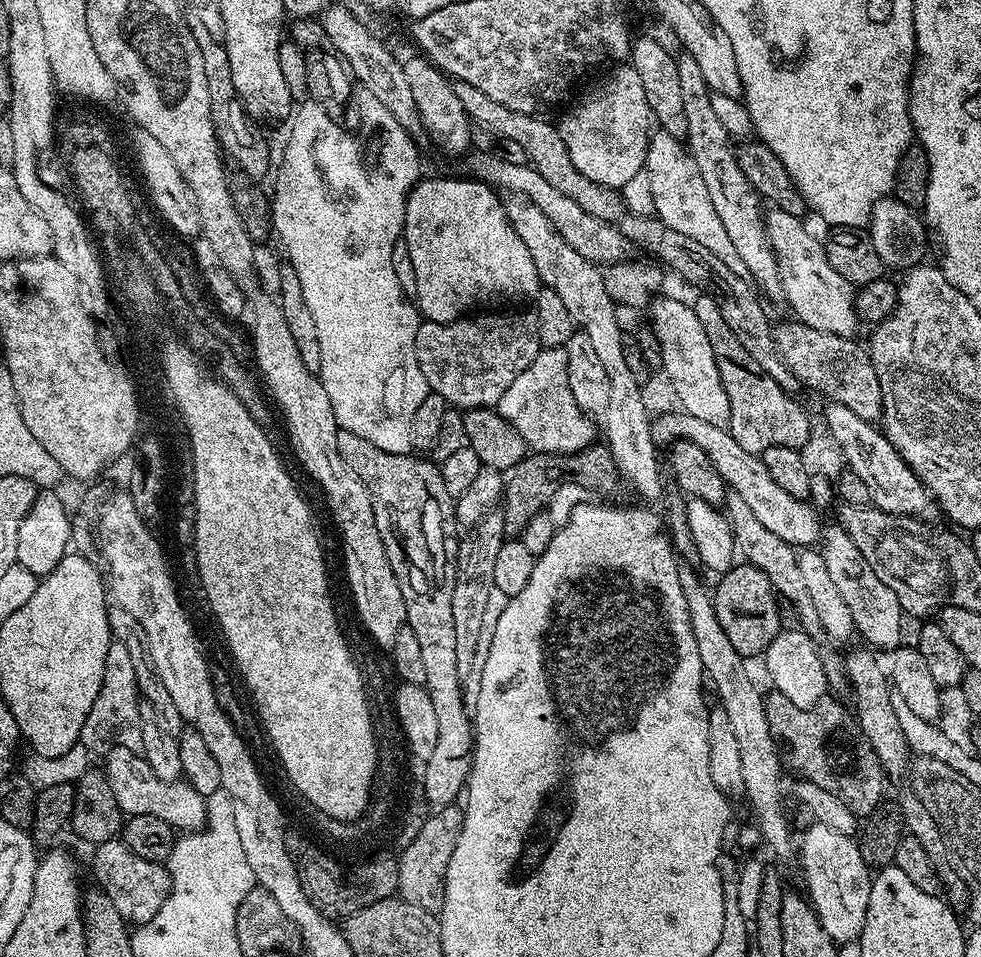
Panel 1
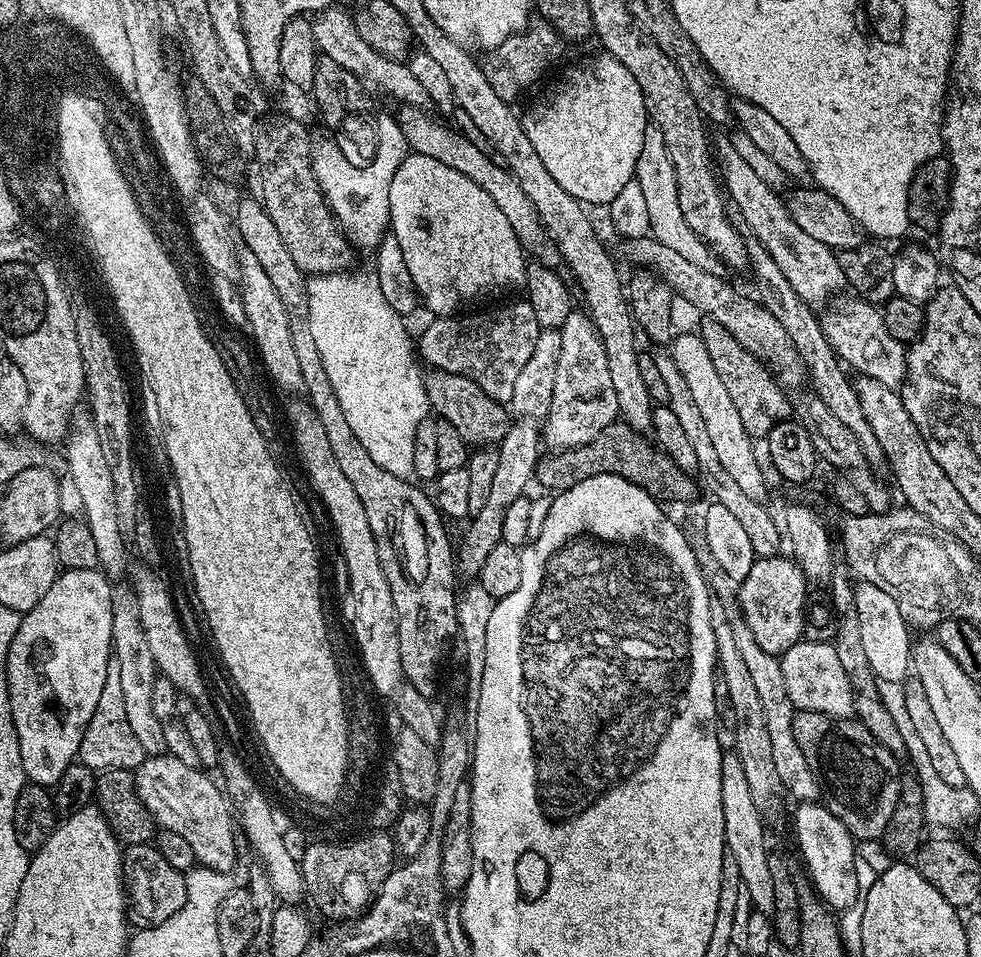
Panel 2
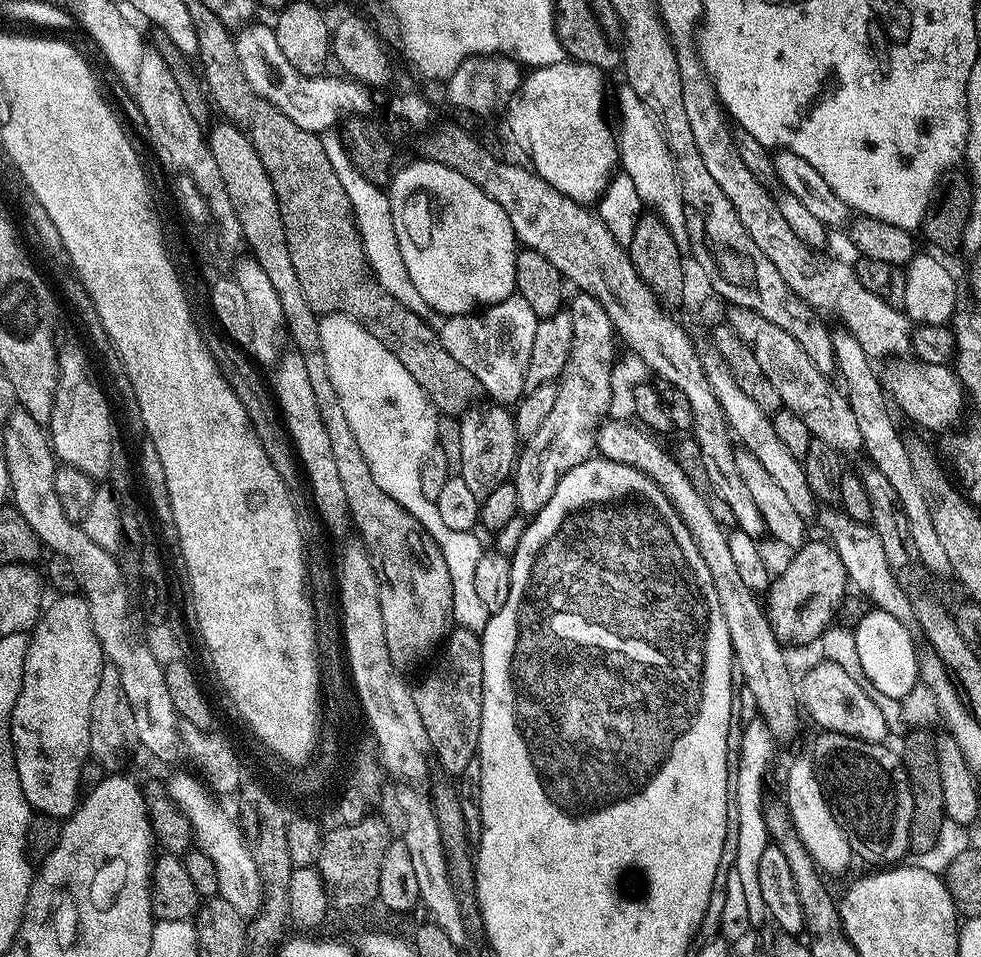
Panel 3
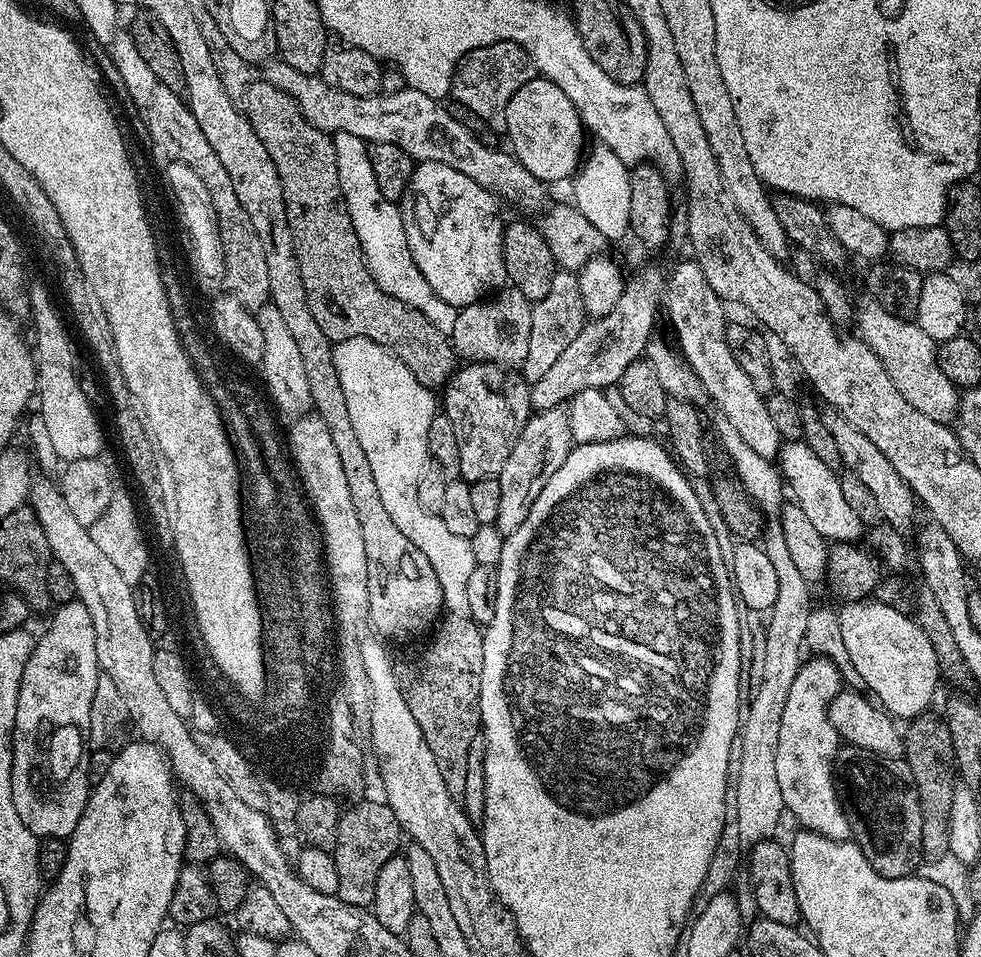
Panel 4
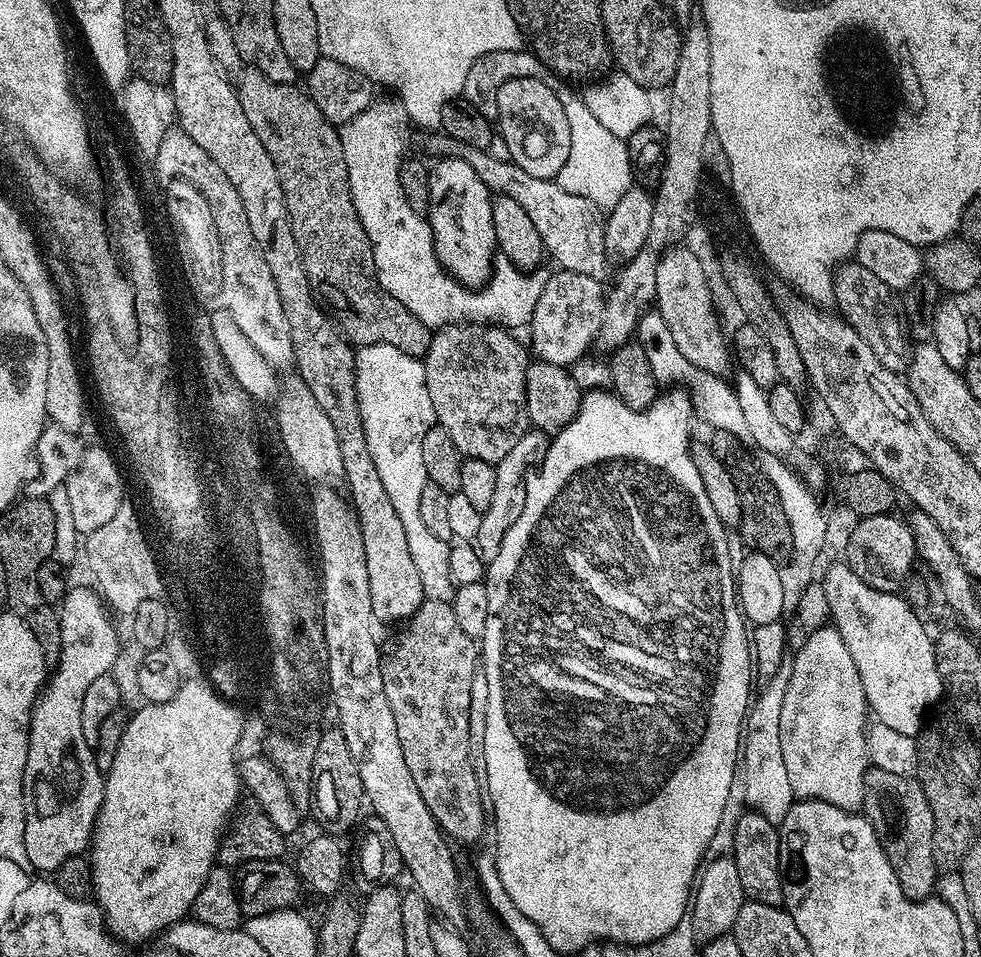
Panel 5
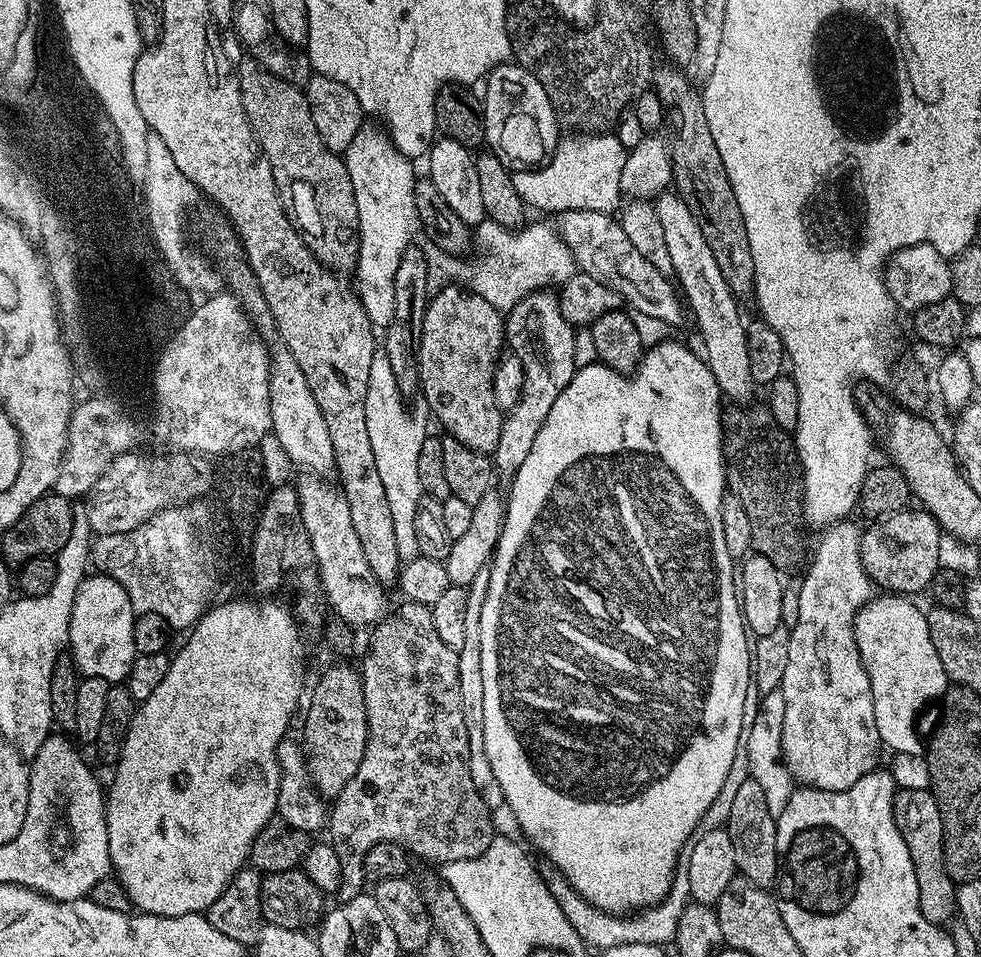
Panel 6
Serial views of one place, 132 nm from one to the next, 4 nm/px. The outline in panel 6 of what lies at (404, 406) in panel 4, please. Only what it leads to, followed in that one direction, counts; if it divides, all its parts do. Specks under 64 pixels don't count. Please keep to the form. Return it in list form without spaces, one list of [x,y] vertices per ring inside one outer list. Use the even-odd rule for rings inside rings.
[[[377,354],[374,362],[370,362],[370,386],[366,386],[366,431],[370,434],[374,463],[378,466],[378,475],[386,492],[390,518],[394,518],[398,554],[401,561],[407,562],[420,555],[418,534],[414,534],[414,514],[418,514],[418,502],[422,495],[418,482],[418,453],[422,451],[422,442],[430,429],[429,417],[423,411],[408,413],[400,398],[402,391],[390,358],[385,354]]]

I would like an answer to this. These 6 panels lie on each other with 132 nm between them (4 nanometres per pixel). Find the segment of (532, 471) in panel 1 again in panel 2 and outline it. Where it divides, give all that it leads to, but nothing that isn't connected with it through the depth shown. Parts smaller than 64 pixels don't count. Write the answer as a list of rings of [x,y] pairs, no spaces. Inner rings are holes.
[[[623,422],[606,426],[606,430],[598,434],[598,438],[582,446],[556,450],[548,455],[552,456],[547,454],[540,456],[536,464],[535,479],[541,480],[548,488],[556,488],[552,490],[569,488],[598,474],[614,474],[618,478],[626,478],[626,482],[642,486],[655,500],[661,502],[692,500],[699,494],[701,488],[693,473],[681,470],[667,454],[654,447],[653,441],[647,435],[636,432]]]

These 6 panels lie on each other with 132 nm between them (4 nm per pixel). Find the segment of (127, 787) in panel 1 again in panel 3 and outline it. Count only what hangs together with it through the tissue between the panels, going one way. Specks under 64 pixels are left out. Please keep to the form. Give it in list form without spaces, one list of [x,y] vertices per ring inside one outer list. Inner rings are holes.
[[[191,771],[188,772],[176,772],[166,780],[168,797],[188,819],[195,847],[202,849],[206,858],[214,862],[214,870],[218,870],[219,899],[230,902],[240,916],[251,918],[259,912],[263,896],[262,882],[259,881],[259,872],[252,857],[253,849],[246,846],[244,834],[234,826],[233,817],[223,812],[225,809],[216,796]]]

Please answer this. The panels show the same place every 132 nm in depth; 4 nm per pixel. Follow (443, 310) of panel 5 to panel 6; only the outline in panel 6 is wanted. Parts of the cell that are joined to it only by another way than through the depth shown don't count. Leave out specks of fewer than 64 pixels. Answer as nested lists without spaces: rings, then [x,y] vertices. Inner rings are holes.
[[[361,127],[360,132],[350,142],[350,146],[342,153],[346,170],[350,174],[350,182],[354,186],[354,202],[358,210],[358,247],[356,250],[356,266],[354,277],[360,283],[358,295],[366,314],[373,323],[376,320],[392,320],[396,315],[396,295],[394,294],[394,278],[400,265],[402,254],[407,248],[413,247],[416,232],[421,231],[418,210],[414,206],[414,186],[418,173],[412,169],[413,161],[403,156],[387,131],[376,128]],[[486,218],[475,225],[474,248],[476,260],[440,254],[436,264],[445,281],[469,288],[504,314],[532,292],[563,286],[578,271],[566,242],[562,242],[559,231],[553,225],[551,228],[548,224],[528,222],[518,228],[507,228]]]

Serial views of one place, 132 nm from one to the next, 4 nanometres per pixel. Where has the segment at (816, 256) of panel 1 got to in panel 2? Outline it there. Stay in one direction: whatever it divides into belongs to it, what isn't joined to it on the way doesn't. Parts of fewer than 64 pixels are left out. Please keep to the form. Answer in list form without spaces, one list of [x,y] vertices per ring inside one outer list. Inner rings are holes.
[[[859,298],[851,299],[842,301],[837,308],[829,307],[829,312],[820,316],[820,325],[830,346],[853,373],[874,378],[887,388],[899,389],[908,374],[905,345],[886,330],[884,313],[877,305]]]

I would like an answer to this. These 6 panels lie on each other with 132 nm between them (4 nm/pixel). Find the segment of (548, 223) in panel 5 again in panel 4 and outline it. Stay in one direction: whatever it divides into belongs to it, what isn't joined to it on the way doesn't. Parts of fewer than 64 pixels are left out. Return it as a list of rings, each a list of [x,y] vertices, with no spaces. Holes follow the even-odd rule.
[[[279,58],[263,65],[262,76],[270,82],[270,86],[278,86],[278,90],[290,94],[290,98],[300,103],[302,114],[318,130],[329,134],[354,134],[368,144],[386,142],[390,146],[398,146],[398,150],[410,154],[417,162],[442,162],[446,166],[454,166],[454,170],[466,174],[466,178],[474,178],[478,186],[491,192],[505,205],[513,204],[516,208],[539,213],[549,203],[549,185],[534,178],[534,174],[530,174],[530,170],[526,170],[526,166],[522,166],[522,162],[511,151],[500,152],[499,147],[491,148],[478,142],[478,138],[474,138],[474,134],[470,134],[462,122],[456,121],[448,113],[441,101],[418,90],[400,86],[397,92],[389,96],[346,94],[327,84],[318,74],[302,74]]]

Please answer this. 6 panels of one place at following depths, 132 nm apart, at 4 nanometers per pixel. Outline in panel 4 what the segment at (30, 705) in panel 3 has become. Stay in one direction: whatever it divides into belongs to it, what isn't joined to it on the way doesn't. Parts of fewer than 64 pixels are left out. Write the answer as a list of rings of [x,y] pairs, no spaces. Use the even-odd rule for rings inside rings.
[[[71,600],[59,605],[55,609],[52,621],[48,629],[32,645],[32,653],[26,662],[26,670],[22,670],[22,682],[18,690],[18,710],[14,714],[14,730],[12,731],[12,797],[14,798],[14,810],[18,810],[18,818],[38,838],[49,840],[64,840],[72,835],[74,826],[78,826],[78,818],[82,818],[84,807],[88,801],[90,791],[90,777],[86,767],[86,733],[90,726],[90,702],[94,698],[94,690],[98,687],[100,677],[100,663],[98,662],[98,650],[94,646],[94,622],[90,622],[90,610],[80,600]]]

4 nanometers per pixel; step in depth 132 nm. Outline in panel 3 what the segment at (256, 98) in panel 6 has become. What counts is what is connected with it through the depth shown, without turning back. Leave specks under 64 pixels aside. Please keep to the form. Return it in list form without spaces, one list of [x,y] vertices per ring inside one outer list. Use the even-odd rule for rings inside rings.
[[[257,99],[252,111],[250,135],[254,150],[258,150],[258,158],[262,158],[262,166],[266,166],[266,174],[270,174],[270,182],[274,186],[274,194],[278,198],[278,210],[282,214],[282,226],[286,234],[286,242],[290,250],[290,262],[294,262],[294,270],[298,274],[298,282],[302,282],[302,294],[306,294],[306,302],[320,314],[340,314],[360,321],[365,328],[378,338],[397,356],[414,374],[414,382],[422,386],[437,413],[445,416],[459,417],[477,403],[482,389],[478,378],[461,366],[442,346],[439,331],[427,324],[414,310],[406,310],[394,294],[390,294],[378,282],[378,278],[370,270],[370,262],[366,260],[366,250],[362,250],[362,238],[356,229],[356,219],[352,213],[350,198],[346,198],[346,190],[342,190],[342,182],[338,182],[338,174],[334,174],[334,166],[330,166],[330,158],[326,158],[326,150],[322,150],[322,142],[317,133],[302,130],[291,118],[286,118],[282,110],[278,110],[270,102]]]

